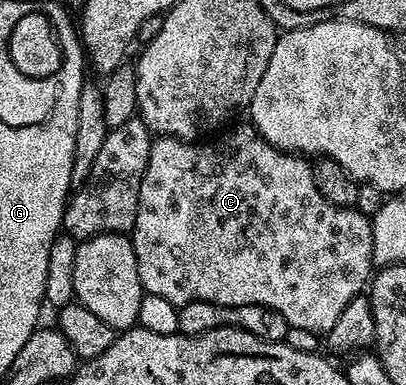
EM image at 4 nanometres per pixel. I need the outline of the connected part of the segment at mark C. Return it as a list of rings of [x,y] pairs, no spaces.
[[[252,125],[244,126],[230,126],[228,128],[230,131],[222,139],[213,139],[202,147],[196,147],[198,145],[196,142],[172,137],[153,139],[147,169],[139,185],[139,209],[135,213],[135,225],[131,232],[141,290],[146,295],[167,297],[167,301],[171,301],[178,309],[191,301],[207,301],[224,307],[263,305],[275,309],[275,313],[283,313],[290,327],[307,329],[316,335],[327,333],[335,325],[335,321],[339,321],[339,313],[343,313],[343,309],[347,309],[351,300],[366,290],[374,274],[375,264],[371,245],[373,224],[370,216],[351,207],[331,205],[331,201],[327,201],[327,197],[319,193],[319,185],[315,185],[313,168],[308,158],[297,153],[281,151],[268,143]]]

